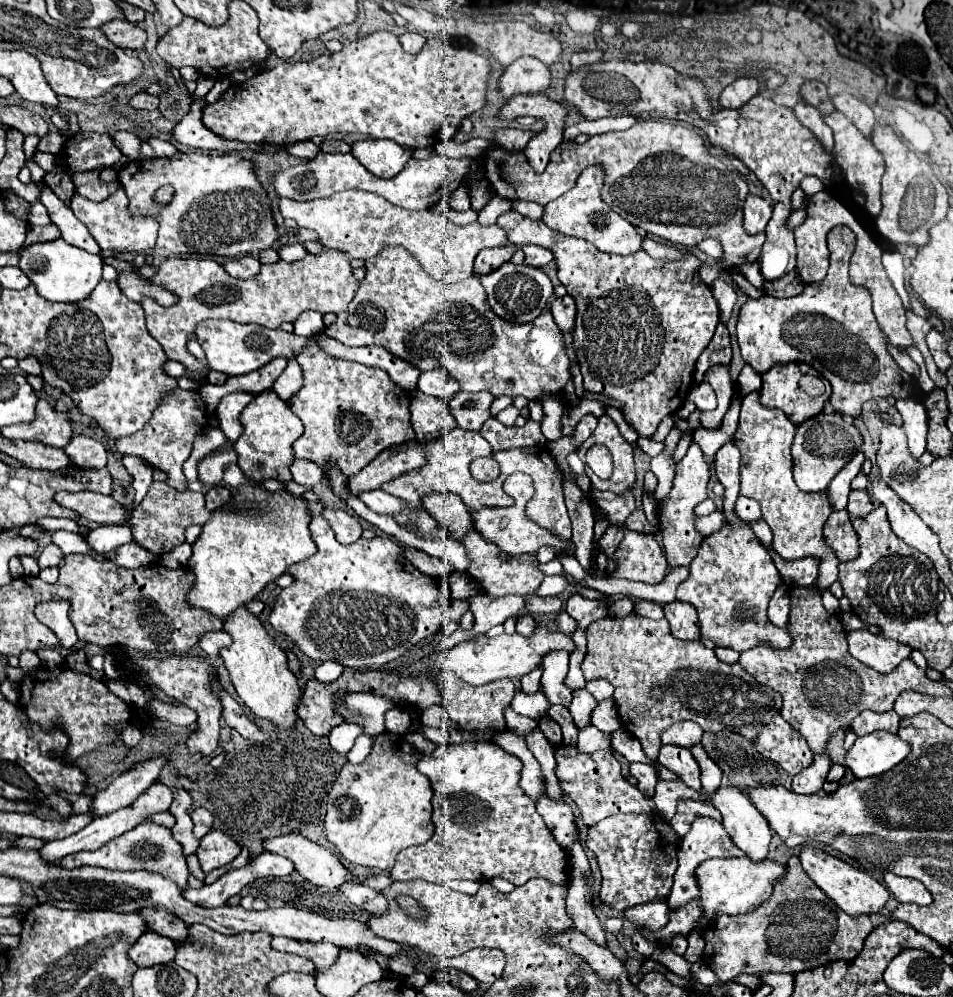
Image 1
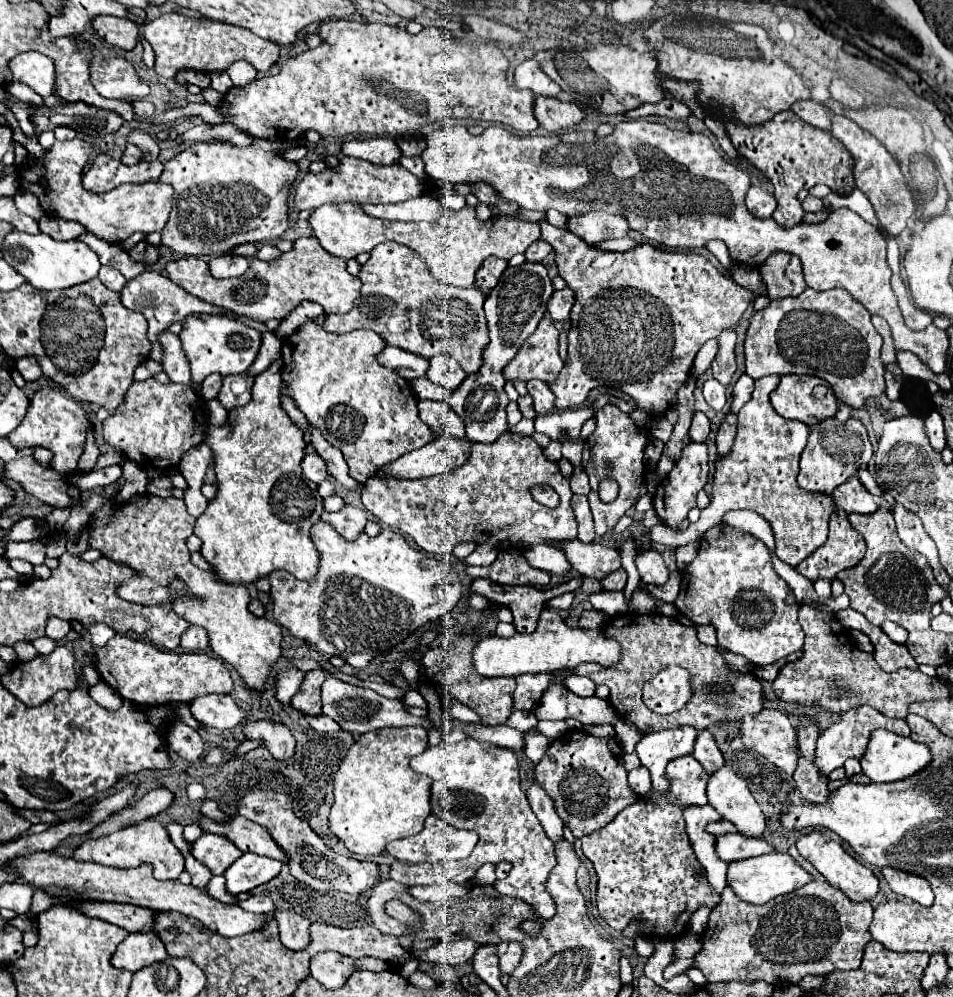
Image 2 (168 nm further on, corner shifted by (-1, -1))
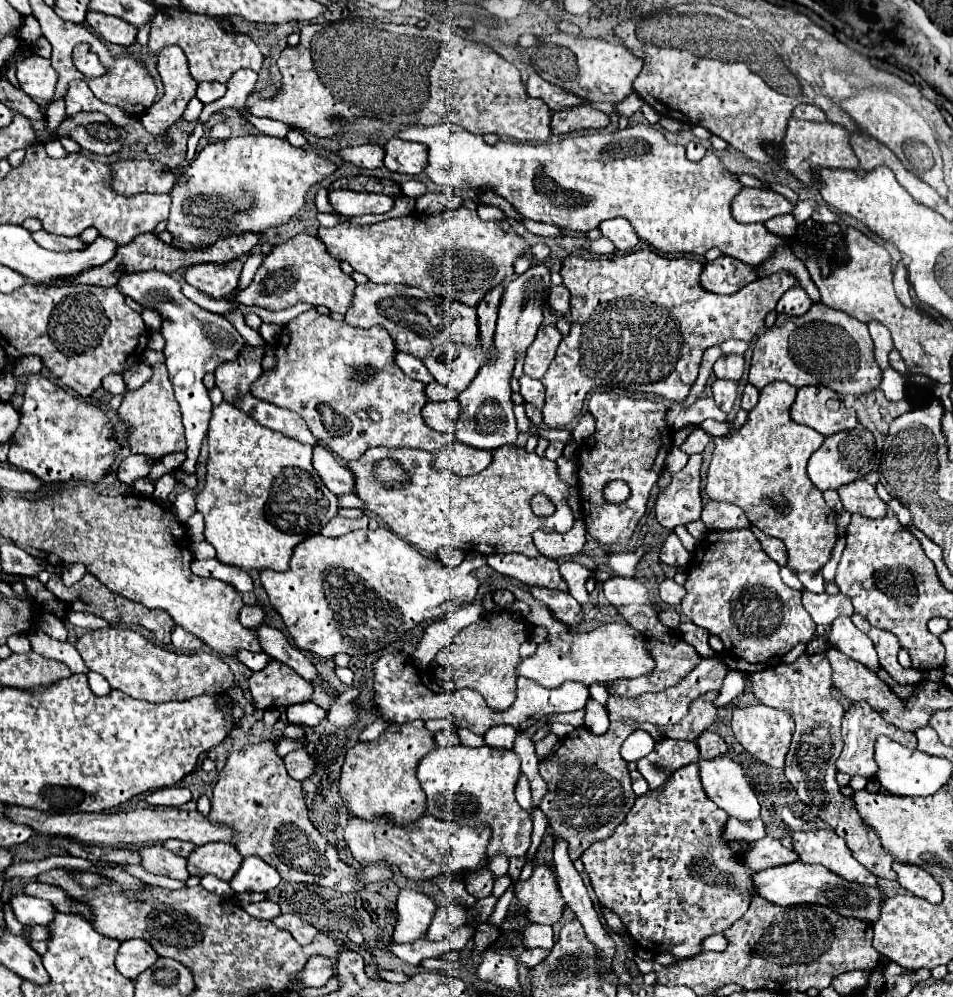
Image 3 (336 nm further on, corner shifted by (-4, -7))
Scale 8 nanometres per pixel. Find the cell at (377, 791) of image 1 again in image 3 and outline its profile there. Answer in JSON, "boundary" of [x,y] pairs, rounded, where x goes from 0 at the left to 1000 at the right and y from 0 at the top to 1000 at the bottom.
{"boundary":[[[443,722],[407,728],[397,742],[374,746],[361,758],[357,798],[367,816],[390,822],[407,818],[416,826],[428,826],[447,812],[447,798],[437,780],[437,766],[455,750],[455,736]]]}

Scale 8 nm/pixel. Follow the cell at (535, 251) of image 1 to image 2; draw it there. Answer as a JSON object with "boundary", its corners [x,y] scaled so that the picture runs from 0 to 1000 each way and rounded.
{"boundary":[[[563,241],[563,243],[559,243],[559,245],[555,247],[555,251],[551,253],[551,259],[557,261],[557,263],[568,263],[578,251],[580,251],[580,249],[578,249],[574,243]]]}

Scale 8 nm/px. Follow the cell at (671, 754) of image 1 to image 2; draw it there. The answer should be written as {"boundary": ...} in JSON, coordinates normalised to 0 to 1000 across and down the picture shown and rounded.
{"boundary":[[[723,756],[702,764],[700,780],[706,784],[702,798],[694,798],[683,792],[679,800],[673,798],[666,806],[652,812],[637,828],[610,841],[612,857],[622,865],[629,881],[629,919],[650,935],[664,921],[675,921],[675,935],[679,939],[687,937],[692,941],[710,941],[719,935],[723,919],[736,907],[754,907],[754,899],[744,893],[742,883],[729,881],[733,865],[723,847],[715,816],[719,806],[742,806],[740,788],[744,778]]]}

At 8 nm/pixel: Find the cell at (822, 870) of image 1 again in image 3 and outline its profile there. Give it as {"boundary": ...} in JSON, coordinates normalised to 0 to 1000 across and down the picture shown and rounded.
{"boundary":[[[875,832],[833,835],[831,849],[844,867],[863,867],[892,885],[919,889],[919,879],[896,863],[892,851]]]}

